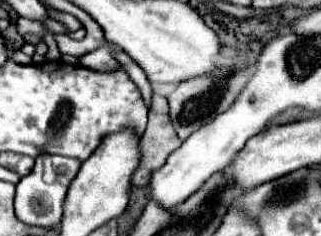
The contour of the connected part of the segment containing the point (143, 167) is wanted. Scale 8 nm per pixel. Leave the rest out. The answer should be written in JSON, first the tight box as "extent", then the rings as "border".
{"extent":[132,94,180,186],"border":[[[152,94],[150,112],[148,112],[148,128],[140,140],[140,164],[132,174],[132,180],[138,180],[138,186],[146,186],[150,172],[160,168],[166,158],[180,148],[180,140],[170,124],[168,102],[160,94]]]}

